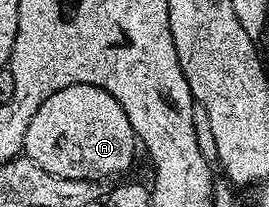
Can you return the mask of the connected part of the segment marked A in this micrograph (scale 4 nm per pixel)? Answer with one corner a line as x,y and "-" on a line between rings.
67,85
67,89
59,89
59,93
51,93
43,105
39,105
35,117
31,117
31,125
27,125
25,134
24,158
35,161
47,173
55,173
59,177
72,179
100,179
109,181
112,175
121,175
133,163
133,154
139,151
137,134
131,129
131,121
127,121
127,113
103,89
95,85

